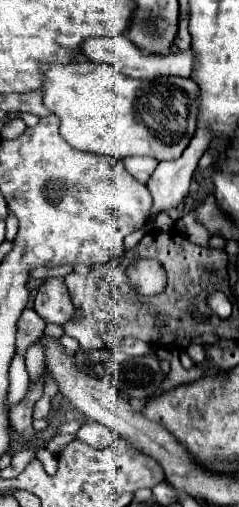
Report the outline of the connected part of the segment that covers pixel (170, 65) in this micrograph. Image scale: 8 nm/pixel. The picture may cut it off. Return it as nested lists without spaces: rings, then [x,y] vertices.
[[[117,36],[117,38],[91,38],[83,42],[83,54],[97,64],[109,64],[115,70],[123,72],[125,76],[131,78],[159,78],[159,76],[183,76],[187,78],[191,74],[193,68],[193,52],[191,48],[187,52],[179,52],[179,54],[171,54],[171,56],[145,56],[145,52],[139,52],[139,48],[135,48],[135,44],[131,44],[131,40],[127,40],[125,36]]]

